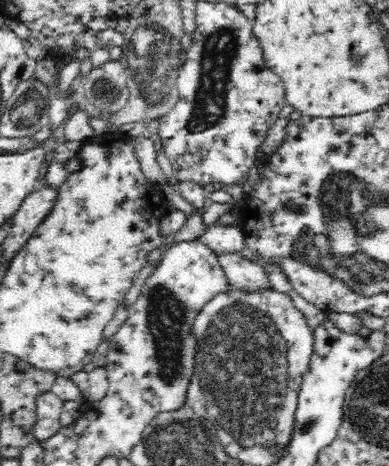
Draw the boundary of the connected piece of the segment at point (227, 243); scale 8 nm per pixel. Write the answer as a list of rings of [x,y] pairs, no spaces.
[[[215,222],[199,239],[216,255],[237,253],[243,249],[244,235],[238,225],[223,225]]]

